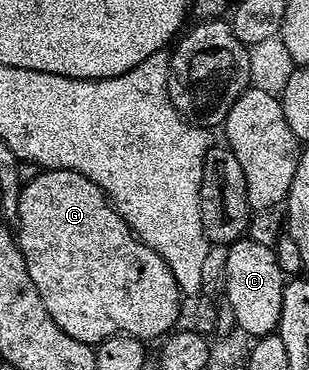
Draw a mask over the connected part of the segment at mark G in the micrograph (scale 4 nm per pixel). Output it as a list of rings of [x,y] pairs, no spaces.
[[[43,169],[40,177],[36,177],[36,181],[25,183],[20,193],[20,205],[18,206],[18,218],[16,220],[16,238],[18,247],[24,253],[28,273],[32,276],[32,285],[36,285],[36,293],[40,293],[40,301],[44,301],[44,309],[48,309],[48,313],[52,313],[52,321],[56,321],[56,325],[60,325],[60,329],[64,329],[64,333],[68,333],[68,337],[76,337],[76,341],[91,345],[96,345],[113,335],[134,335],[143,341],[151,341],[150,339],[158,341],[167,333],[175,330],[180,306],[180,294],[178,295],[180,284],[176,281],[176,277],[172,277],[172,269],[168,269],[165,261],[130,230],[129,225],[114,210],[104,192],[92,181],[88,181],[88,177],[84,177],[75,171]]]

